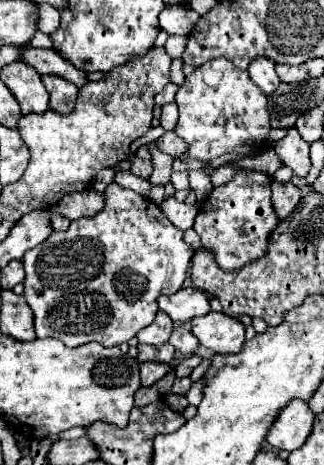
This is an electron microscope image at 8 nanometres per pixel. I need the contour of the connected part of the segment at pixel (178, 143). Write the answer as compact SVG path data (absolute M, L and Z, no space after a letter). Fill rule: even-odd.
M165 133L161 139L157 139L159 151L171 155L173 159L181 159L187 155L187 143L177 133Z

